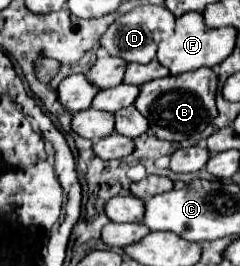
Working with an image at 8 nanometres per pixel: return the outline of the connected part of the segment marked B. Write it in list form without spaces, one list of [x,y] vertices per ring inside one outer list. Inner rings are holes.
[[[200,68],[194,72],[184,72],[178,76],[168,76],[160,80],[146,82],[140,88],[140,96],[136,98],[136,106],[142,116],[146,116],[150,130],[160,140],[180,142],[192,134],[202,132],[216,118],[216,92],[218,92],[218,76],[212,68]]]

